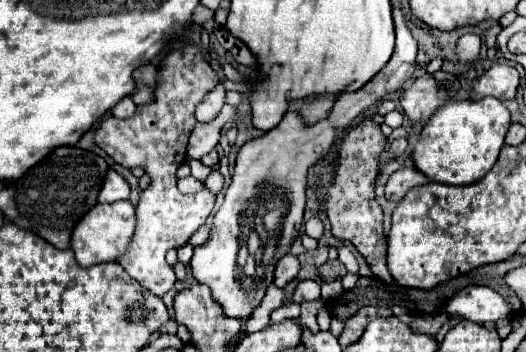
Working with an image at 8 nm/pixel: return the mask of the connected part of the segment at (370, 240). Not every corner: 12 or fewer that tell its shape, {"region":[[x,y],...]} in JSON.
{"region":[[365,121],[341,141],[325,211],[385,283],[387,241],[375,201],[387,137]]}

